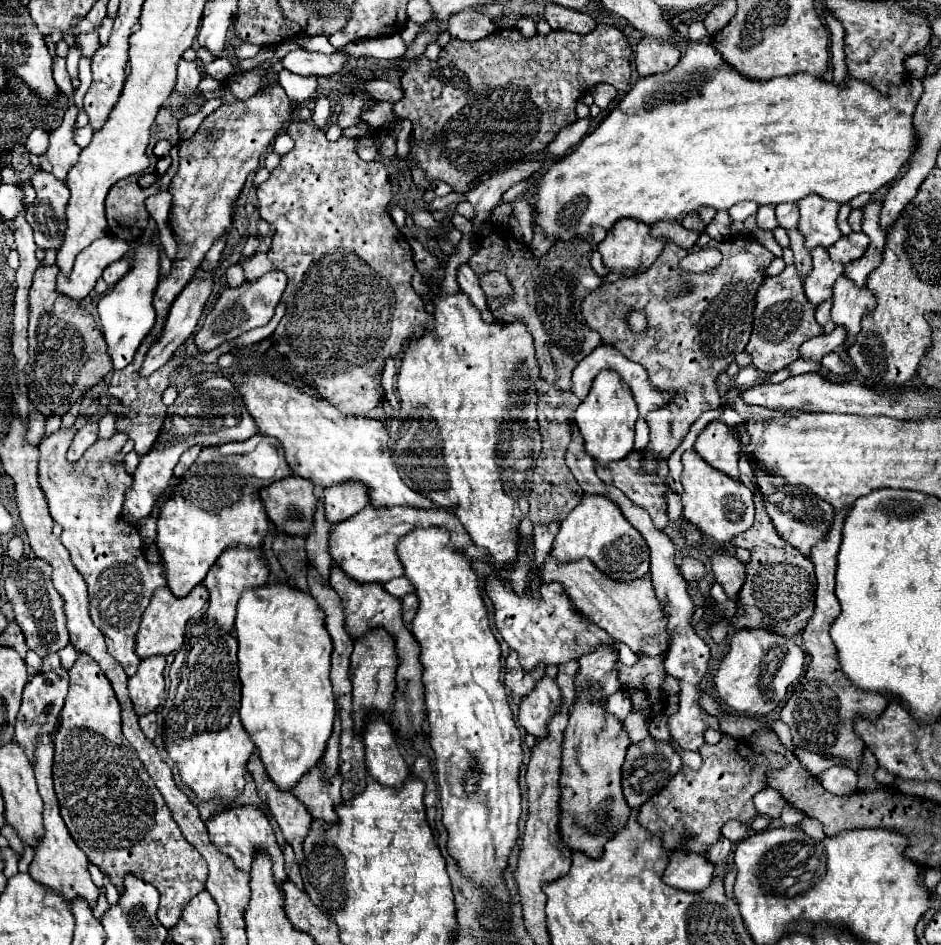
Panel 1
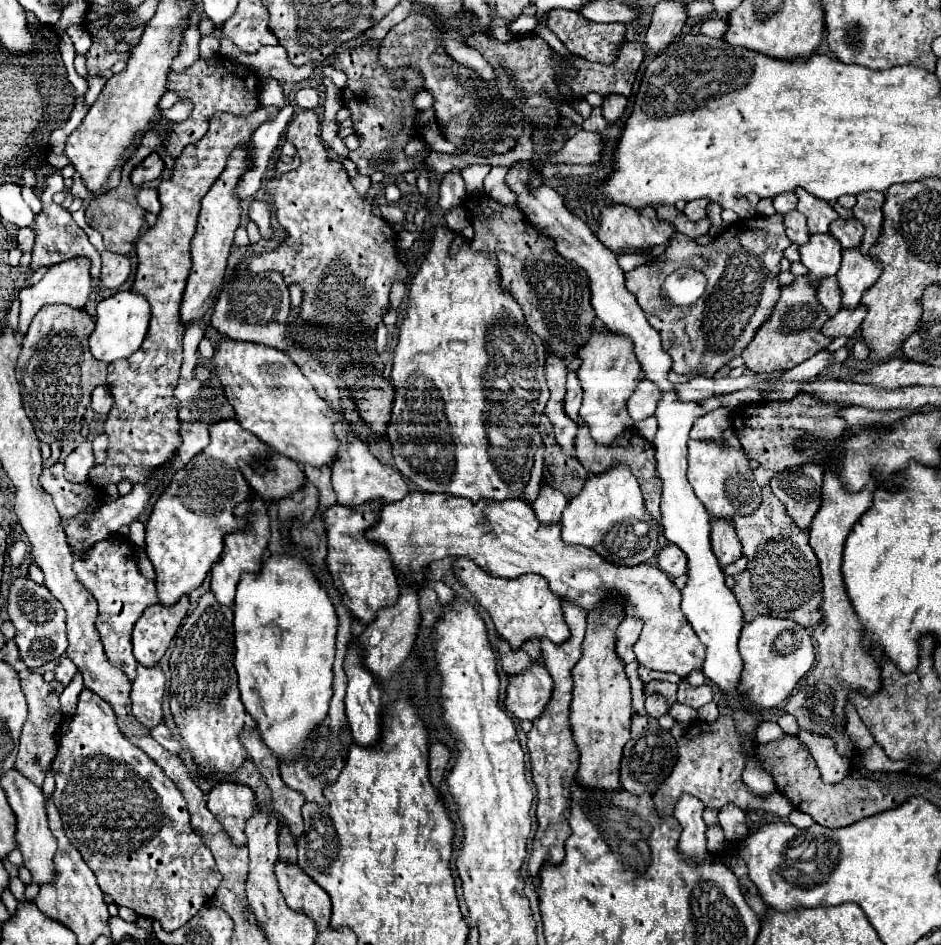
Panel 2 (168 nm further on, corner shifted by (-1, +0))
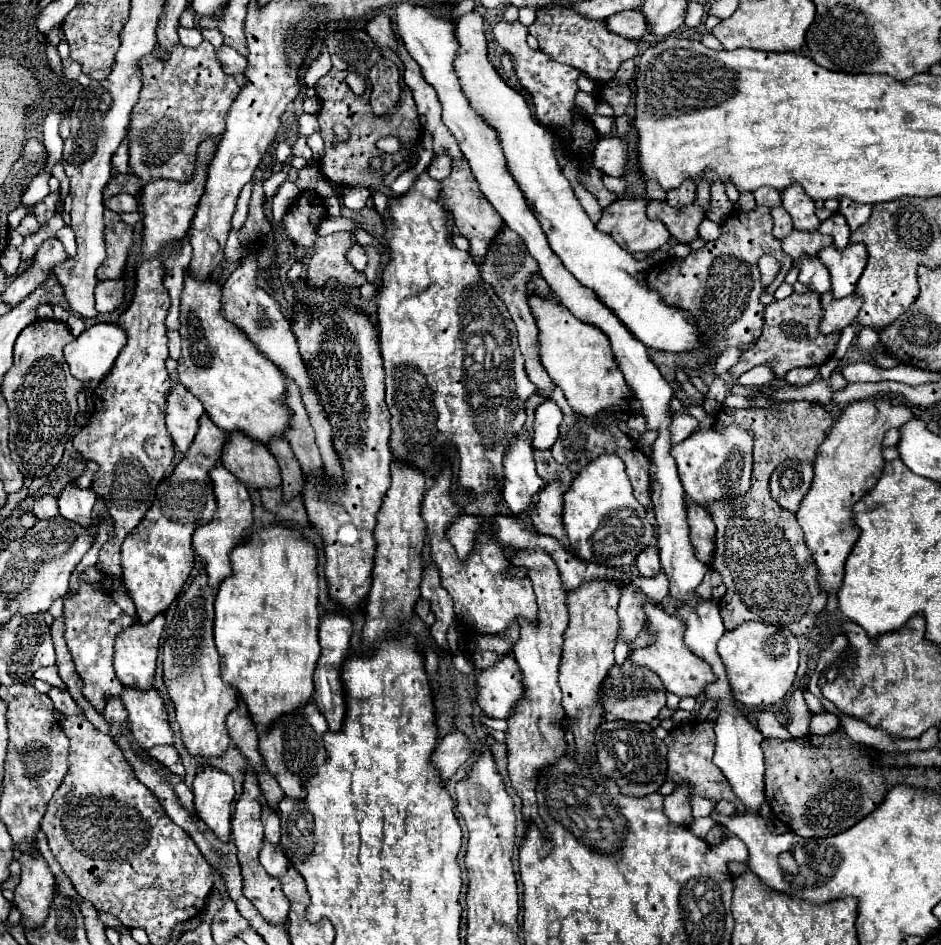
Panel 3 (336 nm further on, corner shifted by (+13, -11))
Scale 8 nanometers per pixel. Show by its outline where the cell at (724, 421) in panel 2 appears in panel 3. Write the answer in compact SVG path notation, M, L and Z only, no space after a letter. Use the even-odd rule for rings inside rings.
M675 410L671 416L671 424L669 424L671 444L677 444L677 442L683 442L685 438L689 438L697 430L697 426L699 426L699 422L691 414Z

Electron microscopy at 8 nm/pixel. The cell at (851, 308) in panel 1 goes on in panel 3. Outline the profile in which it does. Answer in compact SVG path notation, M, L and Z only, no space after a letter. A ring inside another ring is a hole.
M849 244L843 250L837 250L835 246L821 248L817 252L821 262L829 268L831 274L831 286L833 286L833 296L843 298L855 292L855 284L859 276L865 270L867 264L867 248L865 244Z

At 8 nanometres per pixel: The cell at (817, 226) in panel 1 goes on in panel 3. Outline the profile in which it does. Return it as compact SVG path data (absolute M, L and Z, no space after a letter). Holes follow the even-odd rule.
M791 184L781 192L783 208L791 214L795 230L817 230L819 228L819 218L815 216L815 202L809 200L801 184Z

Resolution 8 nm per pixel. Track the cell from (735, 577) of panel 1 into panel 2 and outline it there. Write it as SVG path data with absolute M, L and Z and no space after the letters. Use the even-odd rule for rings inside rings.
M711 521L711 545L721 567L731 565L743 555L741 543L729 521Z

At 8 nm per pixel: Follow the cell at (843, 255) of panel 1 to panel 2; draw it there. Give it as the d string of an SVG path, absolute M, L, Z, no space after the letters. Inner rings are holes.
M837 219L831 223L831 229L829 233L841 243L843 249L855 249L861 245L861 239L863 239L863 225L857 221L857 219Z

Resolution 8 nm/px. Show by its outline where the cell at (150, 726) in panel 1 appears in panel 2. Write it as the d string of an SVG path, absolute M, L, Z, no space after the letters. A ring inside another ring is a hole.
M159 723L157 727L153 727L153 729L151 729L151 737L153 737L159 745L163 745L167 751L171 751L171 753L175 753L175 755L181 751L179 741L173 739L173 735L171 735L171 731L167 729L165 723Z

